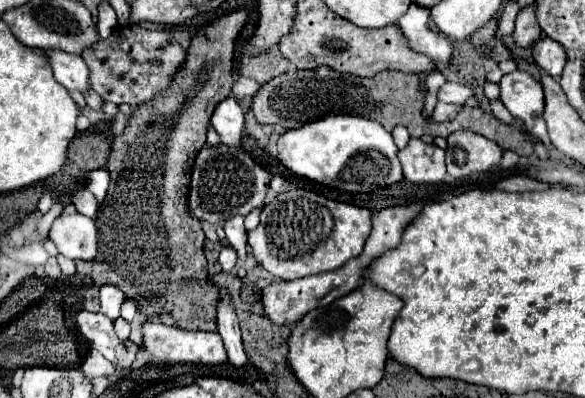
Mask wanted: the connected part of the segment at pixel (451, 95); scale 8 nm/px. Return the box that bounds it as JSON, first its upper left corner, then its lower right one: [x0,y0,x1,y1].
[438,82,474,104]

